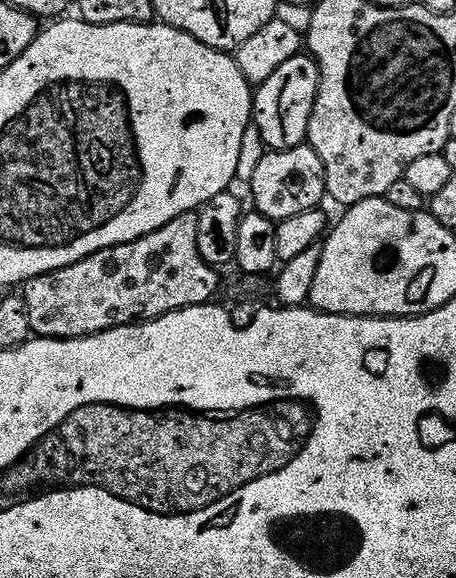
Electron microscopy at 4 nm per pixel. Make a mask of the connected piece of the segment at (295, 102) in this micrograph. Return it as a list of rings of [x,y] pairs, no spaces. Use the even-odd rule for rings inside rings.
[[[298,54],[281,62],[269,78],[258,84],[251,98],[253,128],[271,150],[296,148],[307,139],[309,114],[313,114],[313,102],[319,89],[319,67],[310,54]]]

